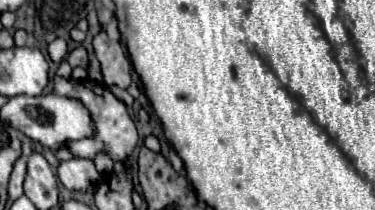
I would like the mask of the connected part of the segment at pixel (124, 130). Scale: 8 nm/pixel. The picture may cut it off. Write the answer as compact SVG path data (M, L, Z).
M56 76L54 78L54 92L60 94L60 96L68 96L68 98L78 98L92 114L92 120L94 120L94 126L96 126L96 134L94 138L84 138L80 142L72 142L68 144L70 152L78 158L88 158L92 160L98 152L102 150L108 150L110 158L116 160L116 162L124 162L126 156L130 156L136 148L136 142L138 142L138 132L136 132L136 126L126 110L126 104L120 102L104 84L98 84L90 78L86 80L66 80L66 78L60 78Z

